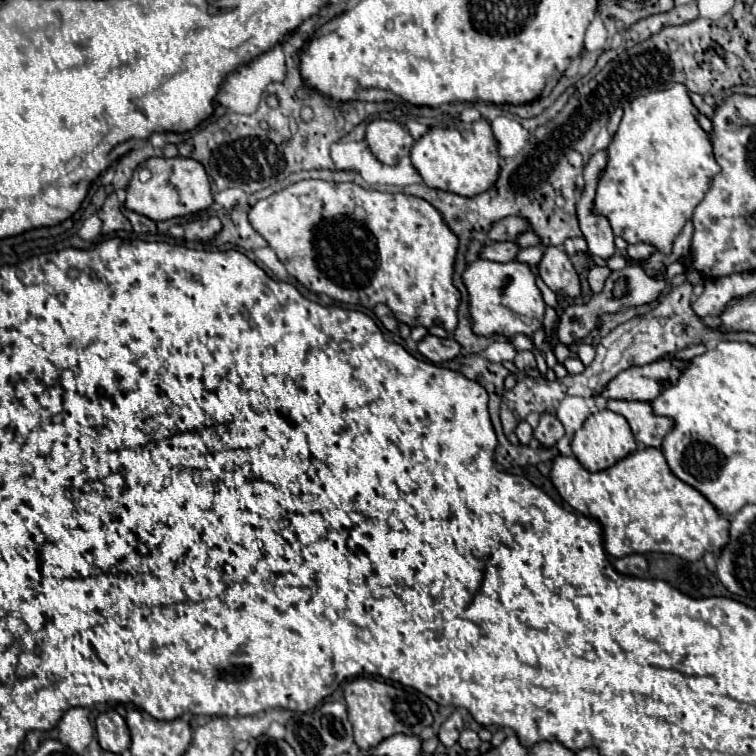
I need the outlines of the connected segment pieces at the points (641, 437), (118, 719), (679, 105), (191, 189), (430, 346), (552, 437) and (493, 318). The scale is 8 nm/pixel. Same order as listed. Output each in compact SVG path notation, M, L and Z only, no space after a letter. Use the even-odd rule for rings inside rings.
M608 400L608 410L622 414L634 438L646 446L660 448L662 438L672 428L672 420L664 416L654 416L650 410L650 402L626 402L626 400Z
M116 710L102 712L96 718L96 734L100 746L108 752L122 754L130 748L130 730L126 726L126 720Z
M674 84L670 90L650 92L648 96L640 96L626 104L620 128L608 146L608 158L608 166L596 190L596 212L608 216L614 234L622 236L628 244L644 242L670 256L676 236L692 218L694 208L702 202L712 178L720 172L720 166L712 156L710 138L696 122L696 108L688 98L686 86Z
M150 158L146 160L142 166L136 168L134 178L130 180L126 188L126 194L128 196L126 196L124 206L150 220L170 220L170 218L194 214L194 212L200 212L212 206L210 178L204 166L192 158ZM142 168L148 168L152 172L152 178L148 182L138 180L138 172Z
M426 336L418 342L418 352L434 362L434 364L440 364L440 362L446 362L450 358L456 358L460 354L460 346L458 342L454 342L454 338L436 338L436 336Z
M550 412L542 414L540 424L534 428L534 438L542 446L548 448L548 446L554 446L562 436L564 436L564 426L560 424L560 420L554 414L550 414Z
M476 260L464 270L462 282L468 290L474 334L478 336L502 334L504 338L512 338L516 334L534 334L540 328L544 318L544 300L536 286L534 274L526 264Z

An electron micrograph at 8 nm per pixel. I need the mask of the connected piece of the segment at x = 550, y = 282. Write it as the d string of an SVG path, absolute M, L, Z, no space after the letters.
M546 246L544 248L544 256L538 264L540 276L546 282L546 286L552 292L562 292L564 296L578 296L580 294L580 280L578 274L570 262L570 258L566 256L566 252L562 252L556 246Z

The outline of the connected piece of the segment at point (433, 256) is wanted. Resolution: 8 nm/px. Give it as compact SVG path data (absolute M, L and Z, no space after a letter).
M302 180L296 182L294 186L284 188L282 192L270 194L264 200L258 200L252 208L250 208L250 224L254 226L254 230L268 242L268 246L278 254L280 262L286 266L288 274L294 276L302 286L306 286L310 292L318 292L318 294L326 294L334 300L340 300L344 304L354 304L354 306L364 306L364 308L374 308L376 304L386 304L398 322L404 322L408 326L416 326L422 324L426 328L430 328L432 324L442 326L446 332L452 332L458 324L456 318L456 310L458 310L458 302L460 302L460 294L452 284L452 272L454 272L454 258L456 258L456 250L458 250L458 238L456 234L446 226L446 222L442 222L442 216L438 214L438 210L434 210L434 206L430 206L428 202L422 202L422 198L414 198L414 196L406 196L402 192L390 194L390 192L378 192L378 190L366 190L358 184L352 182L324 182L324 180Z

